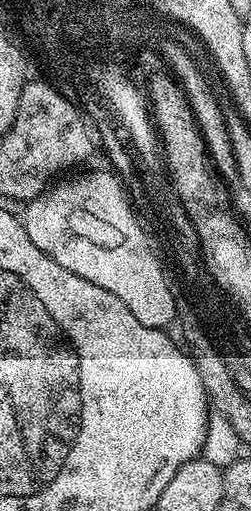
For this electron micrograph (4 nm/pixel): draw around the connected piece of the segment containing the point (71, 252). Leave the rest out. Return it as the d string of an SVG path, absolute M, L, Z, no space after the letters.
M102 177L86 178L80 183L71 185L50 184L45 192L24 206L23 224L31 243L46 253L59 267L95 283L95 287L103 287L103 291L111 291L143 323L143 327L165 329L174 324L177 316L175 299L169 290L167 279L163 275L162 258L156 248L149 243L150 234L146 231L137 232L133 225L133 217L129 217L129 209L125 209L126 196L118 188L118 181Z

